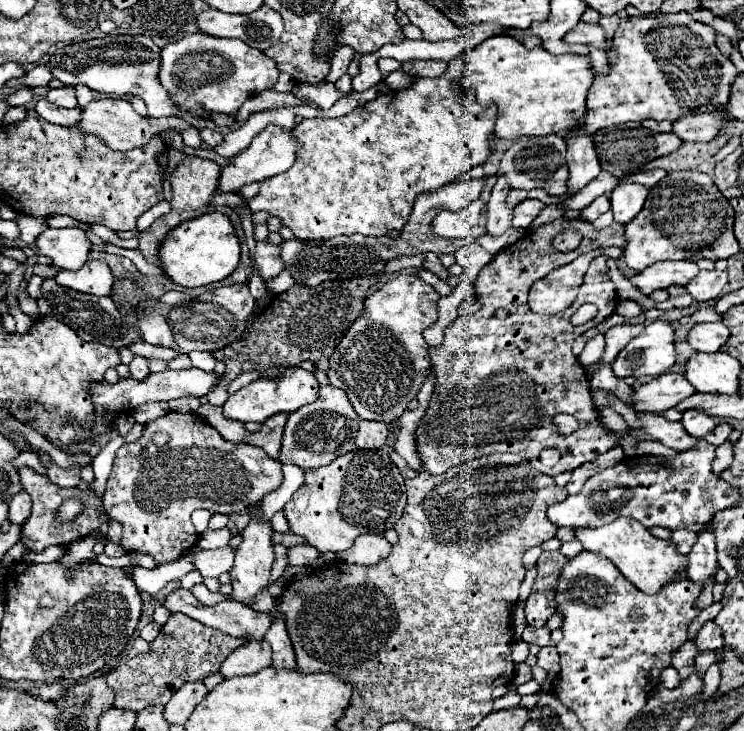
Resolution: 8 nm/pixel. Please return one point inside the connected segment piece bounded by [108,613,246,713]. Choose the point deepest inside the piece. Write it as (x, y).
(182, 645)

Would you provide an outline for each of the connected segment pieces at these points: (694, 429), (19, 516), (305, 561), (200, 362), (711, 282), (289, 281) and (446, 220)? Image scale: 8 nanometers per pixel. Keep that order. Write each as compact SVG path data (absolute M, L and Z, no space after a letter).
M696 409L682 413L682 425L692 437L706 437L716 427L710 415L706 415L704 411L696 411Z
M20 491L16 497L12 497L10 501L10 521L12 523L24 523L24 519L28 519L28 511L30 511L30 495L26 491Z
M302 543L302 545L296 545L288 551L288 559L290 559L290 565L312 565L316 559L320 557L320 551L308 543Z
M190 353L188 357L194 367L204 369L204 371L212 371L216 365L216 357L212 353Z
M716 269L700 271L686 285L686 291L694 297L694 301L708 301L708 299L718 299L726 283L728 283L726 271L716 271Z
M286 269L286 271L282 271L280 275L276 275L274 279L268 279L268 289L270 291L278 291L278 293L284 293L284 291L288 291L290 287L294 287L294 277L292 277L292 271L290 269Z
M476 199L474 203L468 203L462 211L450 213L450 211L438 211L432 219L430 227L436 237L466 237L474 239L478 235L486 233L486 219L484 219L484 203Z

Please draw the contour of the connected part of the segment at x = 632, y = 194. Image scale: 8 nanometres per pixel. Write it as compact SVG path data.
M620 183L612 193L610 193L610 203L612 203L612 213L614 213L614 221L616 223L628 223L632 221L644 201L646 201L648 189L644 185L638 183Z

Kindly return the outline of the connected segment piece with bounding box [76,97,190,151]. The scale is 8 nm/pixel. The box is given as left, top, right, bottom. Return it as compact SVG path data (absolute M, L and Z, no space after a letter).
M94 99L92 103L88 103L82 113L80 113L80 121L76 123L76 127L82 133L88 135L96 135L98 139L102 139L110 149L114 151L128 151L132 147L140 147L144 143L148 143L148 139L154 133L162 133L166 129L190 129L190 123L186 123L180 117L168 117L168 119L146 119L142 115L138 115L132 105L126 99Z

